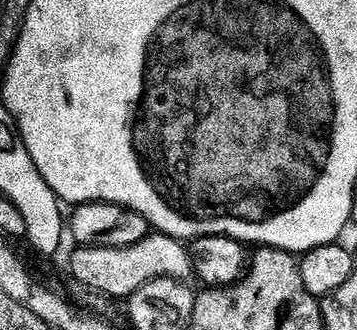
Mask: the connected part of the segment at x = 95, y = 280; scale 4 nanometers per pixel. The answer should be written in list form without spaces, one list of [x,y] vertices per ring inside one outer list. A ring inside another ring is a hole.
[[[151,233],[137,246],[122,249],[78,248],[70,258],[70,270],[87,291],[107,299],[129,299],[142,286],[159,280],[186,280],[192,274],[192,254],[181,241]]]

